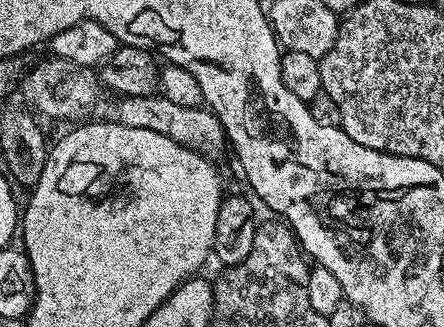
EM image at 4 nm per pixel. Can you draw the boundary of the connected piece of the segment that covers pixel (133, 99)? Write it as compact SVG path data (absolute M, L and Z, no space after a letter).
M161 92L145 96L123 96L118 99L119 106L105 114L106 121L116 122L129 128L145 128L149 132L157 132L185 148L195 150L212 160L218 159L218 154L228 149L227 134L223 131L221 120L213 111L194 106L181 108L181 104L173 104Z

